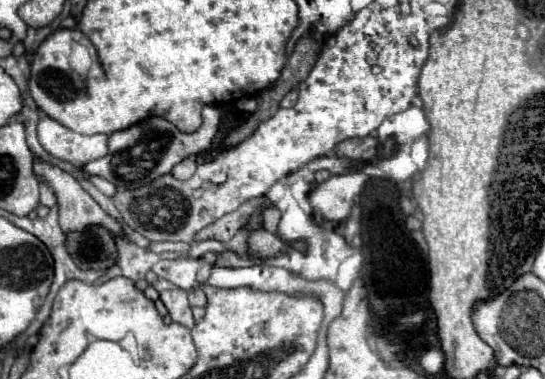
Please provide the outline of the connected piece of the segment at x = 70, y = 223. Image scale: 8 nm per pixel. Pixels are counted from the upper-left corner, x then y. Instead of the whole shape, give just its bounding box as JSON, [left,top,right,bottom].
[34,160,124,234]

